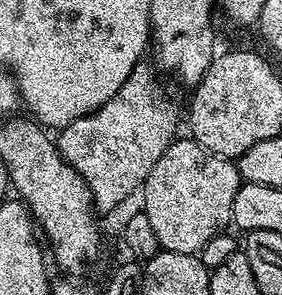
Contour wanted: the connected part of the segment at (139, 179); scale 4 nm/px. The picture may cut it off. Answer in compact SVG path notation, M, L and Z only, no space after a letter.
M143 62L138 64L132 70L132 74L128 74L128 82L124 82L124 86L120 86L120 90L116 90L116 94L112 98L108 98L108 102L104 102L104 106L100 106L92 114L76 118L64 129L57 133L56 143L58 145L58 152L64 158L64 162L68 162L68 166L72 166L74 170L79 172L86 179L87 184L90 185L90 194L94 198L94 202L99 213L110 212L117 204L122 204L130 195L137 193L142 185L146 183L148 174L152 174L152 166L156 166L156 162L160 162L160 154L164 154L164 150L168 150L168 146L174 143L178 132L178 108L170 101L170 96L166 93L164 85L158 81L159 73L148 66L149 63Z

